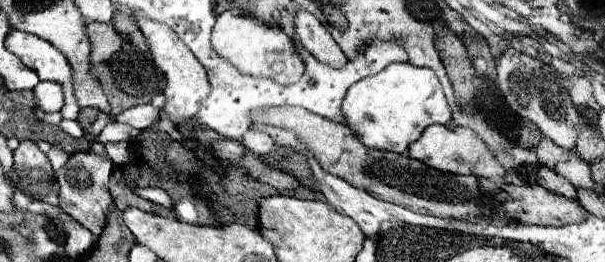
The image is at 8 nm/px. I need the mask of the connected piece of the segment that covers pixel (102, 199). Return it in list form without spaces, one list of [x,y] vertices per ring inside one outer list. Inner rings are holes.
[[[75,153],[69,157],[65,167],[57,173],[57,183],[59,183],[59,207],[79,221],[83,227],[87,227],[93,235],[99,235],[103,225],[105,225],[105,215],[107,209],[113,205],[113,199],[109,195],[107,183],[111,175],[111,161],[101,159],[95,153]]]

